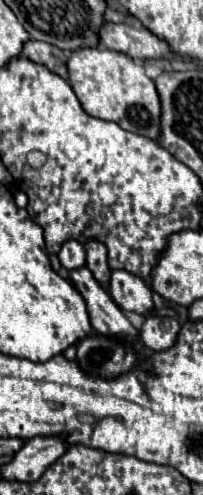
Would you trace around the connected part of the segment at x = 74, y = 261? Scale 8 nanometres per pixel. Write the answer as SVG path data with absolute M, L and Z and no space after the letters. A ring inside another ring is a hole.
M75 240L65 242L61 252L59 252L59 262L65 270L83 268L85 266L85 248L83 248L83 244L79 244Z

